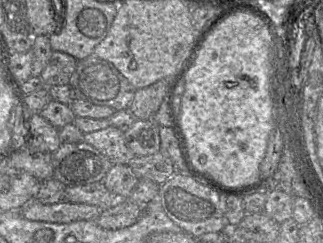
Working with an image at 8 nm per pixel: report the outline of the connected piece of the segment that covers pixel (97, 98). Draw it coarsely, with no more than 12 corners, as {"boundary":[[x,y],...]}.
{"boundary":[[78,60],[76,99],[127,110],[137,90],[113,64]]}

